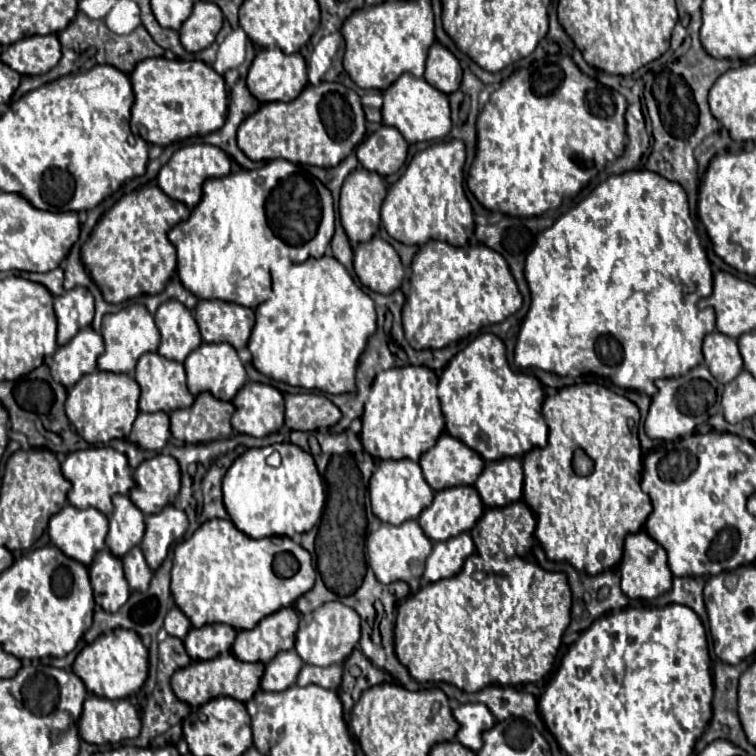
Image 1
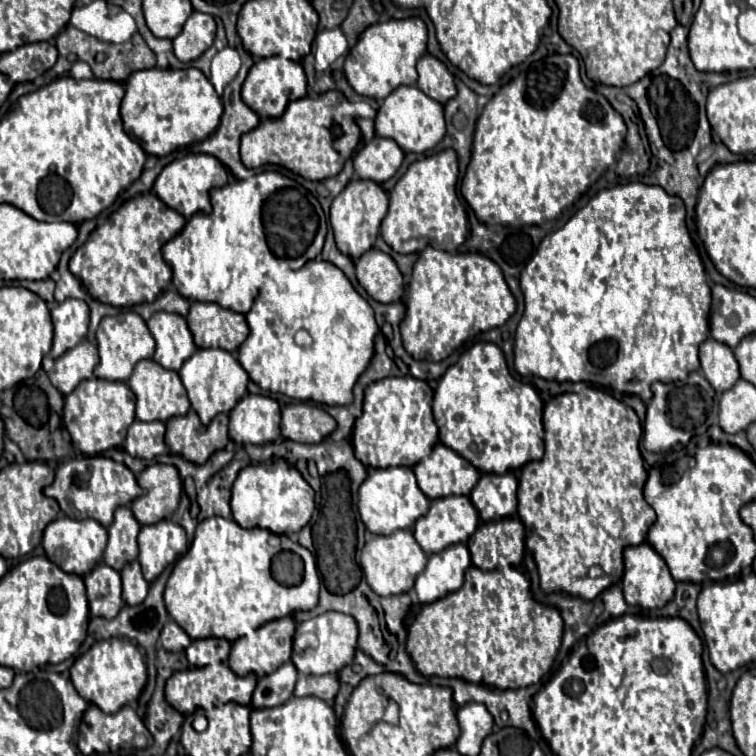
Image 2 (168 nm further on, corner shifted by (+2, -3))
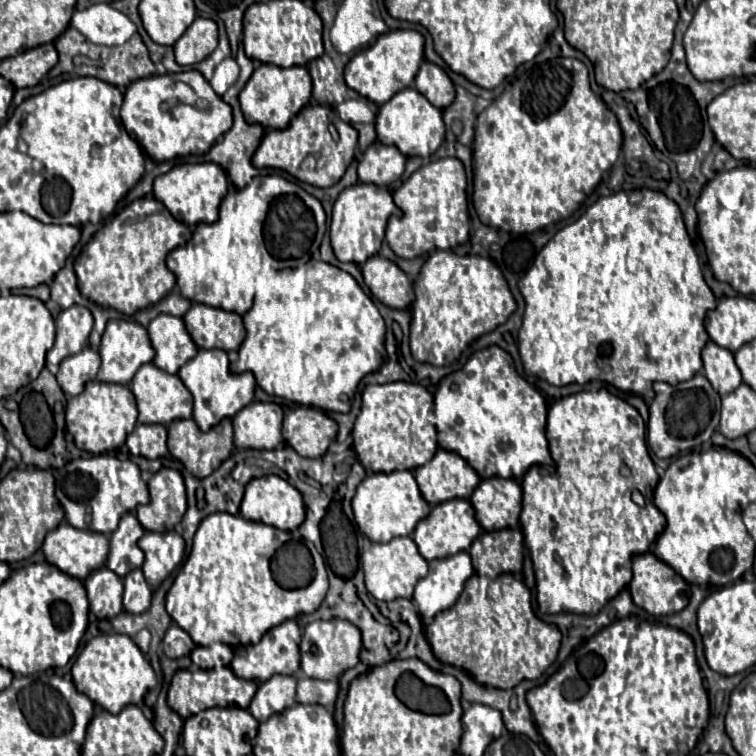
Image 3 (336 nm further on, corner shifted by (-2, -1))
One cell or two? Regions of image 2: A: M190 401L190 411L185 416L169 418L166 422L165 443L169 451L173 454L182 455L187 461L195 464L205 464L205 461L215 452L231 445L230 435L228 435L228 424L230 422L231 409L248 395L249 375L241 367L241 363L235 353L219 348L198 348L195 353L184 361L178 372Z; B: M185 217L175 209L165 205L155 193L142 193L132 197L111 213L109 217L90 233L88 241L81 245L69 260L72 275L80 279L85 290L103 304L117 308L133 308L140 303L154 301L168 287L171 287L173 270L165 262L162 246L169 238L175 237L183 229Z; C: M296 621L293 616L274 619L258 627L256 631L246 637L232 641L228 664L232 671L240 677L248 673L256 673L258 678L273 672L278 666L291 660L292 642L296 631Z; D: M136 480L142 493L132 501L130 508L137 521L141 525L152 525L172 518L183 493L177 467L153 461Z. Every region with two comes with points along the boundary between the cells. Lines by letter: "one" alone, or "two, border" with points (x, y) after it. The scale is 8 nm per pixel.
A: two, border (191, 409), (196, 412), (204, 425), (219, 412), (223, 411), (227, 414)
B: one
C: one
D: one

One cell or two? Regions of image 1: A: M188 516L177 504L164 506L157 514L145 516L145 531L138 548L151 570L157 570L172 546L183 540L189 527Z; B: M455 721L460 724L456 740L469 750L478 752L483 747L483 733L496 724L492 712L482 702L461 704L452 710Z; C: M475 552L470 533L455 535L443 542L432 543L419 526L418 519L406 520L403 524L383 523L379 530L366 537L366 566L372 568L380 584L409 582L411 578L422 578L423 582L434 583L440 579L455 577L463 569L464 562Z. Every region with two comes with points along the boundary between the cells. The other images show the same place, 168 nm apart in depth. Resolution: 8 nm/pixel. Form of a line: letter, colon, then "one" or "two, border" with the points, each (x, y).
A: one
B: one
C: two, border (434, 543), (426, 557), (422, 577)

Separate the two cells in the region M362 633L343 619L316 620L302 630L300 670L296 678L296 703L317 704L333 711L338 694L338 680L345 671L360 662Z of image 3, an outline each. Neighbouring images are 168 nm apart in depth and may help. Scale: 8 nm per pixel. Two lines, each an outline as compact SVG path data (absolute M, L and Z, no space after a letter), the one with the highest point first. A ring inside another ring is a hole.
M316 620L309 623L302 630L302 640L300 644L301 675L313 679L338 682L345 671L359 664L359 655L362 649L361 644L361 631L347 620Z
M299 674L296 683L296 703L322 705L333 711L338 694L338 682L313 679Z

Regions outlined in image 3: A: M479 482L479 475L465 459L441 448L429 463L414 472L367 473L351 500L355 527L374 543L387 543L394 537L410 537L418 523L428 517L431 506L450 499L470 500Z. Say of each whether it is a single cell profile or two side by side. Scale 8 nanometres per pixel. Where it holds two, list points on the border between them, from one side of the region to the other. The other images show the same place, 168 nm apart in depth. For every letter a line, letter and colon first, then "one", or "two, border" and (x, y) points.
A: two, border (414, 472), (413, 475), (420, 495), (430, 506)

